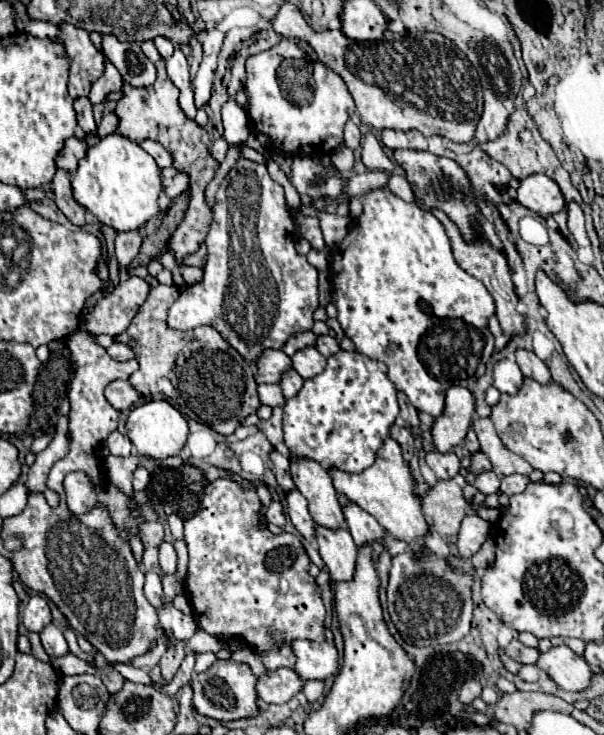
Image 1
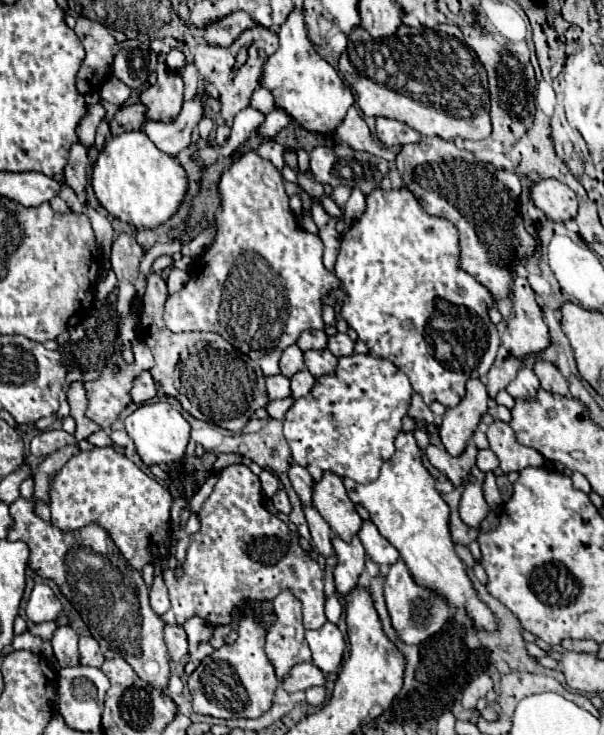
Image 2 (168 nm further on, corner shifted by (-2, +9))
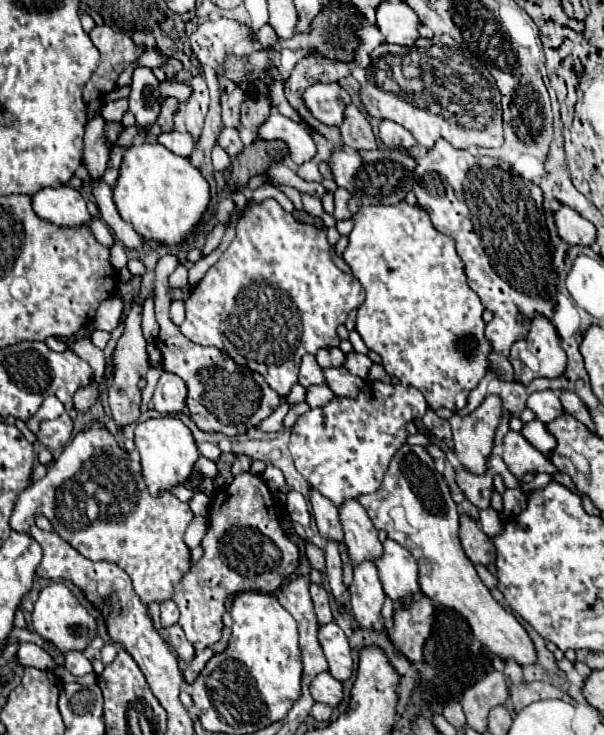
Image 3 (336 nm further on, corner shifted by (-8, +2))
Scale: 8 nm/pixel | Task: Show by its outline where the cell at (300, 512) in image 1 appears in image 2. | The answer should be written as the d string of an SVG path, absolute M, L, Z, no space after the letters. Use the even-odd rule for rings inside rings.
M304 507L304 513L306 513L306 521L308 521L308 527L310 527L312 541L314 541L316 549L318 549L324 557L330 557L330 555L334 553L334 547L332 547L332 529L330 529L330 525L322 519L322 515L320 515L314 507Z

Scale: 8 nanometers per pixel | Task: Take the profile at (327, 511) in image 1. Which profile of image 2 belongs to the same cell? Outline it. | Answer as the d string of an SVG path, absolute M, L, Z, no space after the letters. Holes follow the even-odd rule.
M326 473L322 481L314 485L314 507L326 519L330 529L346 543L354 535L358 535L358 527L362 527L362 517L356 513L356 507L350 501L338 475Z

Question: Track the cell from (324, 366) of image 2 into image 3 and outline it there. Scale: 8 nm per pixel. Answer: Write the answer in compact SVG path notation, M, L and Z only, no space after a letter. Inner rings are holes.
M338 366L338 368L326 368L322 370L324 372L324 378L326 378L326 384L330 386L330 390L336 394L336 396L348 396L348 398L354 398L360 390L360 386L364 386L364 380L350 374L344 366Z

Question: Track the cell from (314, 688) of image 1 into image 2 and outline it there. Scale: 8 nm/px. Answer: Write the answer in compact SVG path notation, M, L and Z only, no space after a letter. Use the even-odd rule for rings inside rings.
M310 687L306 689L306 703L312 705L312 707L318 707L322 705L326 699L326 689L324 687Z

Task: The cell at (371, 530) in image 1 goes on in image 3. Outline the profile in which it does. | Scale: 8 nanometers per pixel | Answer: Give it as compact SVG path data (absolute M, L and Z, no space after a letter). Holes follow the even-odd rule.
M386 540L384 552L376 558L376 568L384 592L394 600L406 600L412 592L418 592L418 566L412 554L394 540Z

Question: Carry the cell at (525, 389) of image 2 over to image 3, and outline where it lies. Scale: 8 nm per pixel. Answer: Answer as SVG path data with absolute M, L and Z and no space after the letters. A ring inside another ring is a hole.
M542 390L542 392L530 394L526 400L526 406L536 414L536 418L540 422L552 422L556 416L560 416L564 412L558 396L554 396L552 390Z

